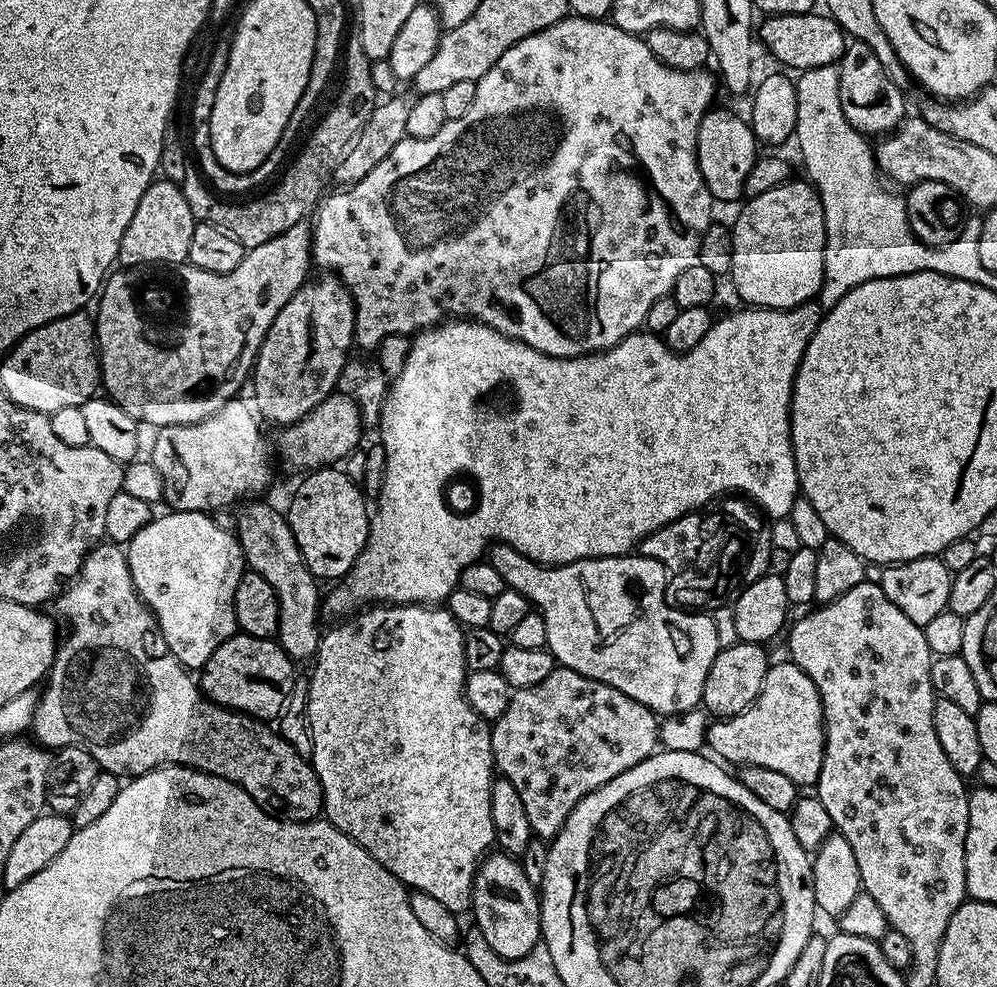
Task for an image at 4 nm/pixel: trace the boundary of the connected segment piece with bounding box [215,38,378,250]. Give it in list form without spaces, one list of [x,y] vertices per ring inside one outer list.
[[[359,38],[349,39],[342,52],[344,81],[340,84],[336,104],[329,106],[328,113],[321,118],[320,125],[305,142],[304,149],[295,153],[296,161],[294,156],[291,163],[283,169],[282,175],[275,181],[276,188],[269,187],[265,196],[257,195],[255,198],[245,199],[248,200],[245,204],[231,204],[227,199],[218,198],[220,208],[218,220],[215,222],[218,222],[222,231],[229,232],[245,250],[262,246],[262,242],[270,242],[270,238],[278,238],[278,234],[290,230],[290,226],[305,219],[319,205],[326,192],[324,187],[327,186],[328,180],[330,184],[333,179],[338,162],[348,153],[348,147],[356,141],[362,126],[366,126],[378,103],[372,68],[374,61],[366,54],[366,50],[362,50]]]

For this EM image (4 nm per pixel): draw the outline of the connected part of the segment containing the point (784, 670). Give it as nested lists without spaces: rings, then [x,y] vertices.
[[[773,663],[758,698],[745,712],[717,719],[708,729],[706,744],[729,765],[766,766],[786,774],[798,786],[815,785],[824,761],[824,707],[814,682],[797,664]]]

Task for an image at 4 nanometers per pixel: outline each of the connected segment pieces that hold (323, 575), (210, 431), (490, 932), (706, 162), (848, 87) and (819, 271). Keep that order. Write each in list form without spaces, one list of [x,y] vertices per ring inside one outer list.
[[[325,466],[309,471],[308,476],[296,488],[292,496],[292,505],[286,508],[288,525],[294,534],[294,542],[298,542],[298,550],[304,559],[304,565],[308,567],[317,581],[332,580],[339,581],[348,575],[348,571],[354,566],[358,554],[368,541],[368,522],[370,519],[370,508],[364,505],[366,499],[361,485],[354,483],[339,467]]]
[[[240,399],[227,400],[202,422],[167,424],[155,433],[150,461],[162,480],[163,503],[168,503],[171,511],[227,509],[267,490],[272,480],[272,456],[260,433],[261,421],[254,415],[253,405]]]
[[[503,850],[493,851],[480,861],[472,883],[470,912],[476,915],[474,924],[482,930],[490,949],[502,959],[522,958],[542,940],[538,890],[526,878],[519,859]]]
[[[713,106],[702,118],[696,135],[696,161],[698,170],[706,182],[706,190],[710,190],[713,201],[722,199],[739,200],[744,196],[746,174],[754,166],[758,158],[758,141],[749,121],[731,112],[728,108]]]
[[[861,40],[845,43],[844,53],[840,55],[838,67],[842,114],[846,114],[848,125],[851,128],[857,128],[859,132],[863,132],[869,138],[880,138],[896,131],[900,123],[906,119],[905,93],[893,82],[890,74],[886,74],[886,70],[882,70],[882,62],[878,62],[874,50],[870,50],[870,46],[866,46],[866,42]]]
[[[790,178],[785,184],[751,197],[743,205],[737,221],[731,224],[734,238],[734,262],[730,281],[743,303],[757,308],[793,308],[815,301],[824,281],[824,243],[826,222],[820,195],[807,179]]]

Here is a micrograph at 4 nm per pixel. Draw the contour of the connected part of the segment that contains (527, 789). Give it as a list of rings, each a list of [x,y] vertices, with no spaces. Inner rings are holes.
[[[556,667],[538,686],[518,688],[513,691],[506,714],[491,725],[492,758],[494,768],[503,779],[518,790],[522,806],[526,806],[526,818],[532,827],[533,837],[551,841],[561,826],[570,818],[574,806],[583,796],[601,788],[606,782],[618,778],[626,770],[638,766],[660,744],[660,720],[642,702],[626,698],[622,690],[606,686],[594,678],[586,678],[569,668]]]

